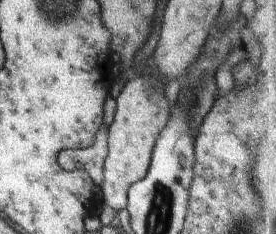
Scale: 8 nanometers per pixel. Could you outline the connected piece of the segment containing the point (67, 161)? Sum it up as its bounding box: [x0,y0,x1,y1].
[58,126,108,189]

